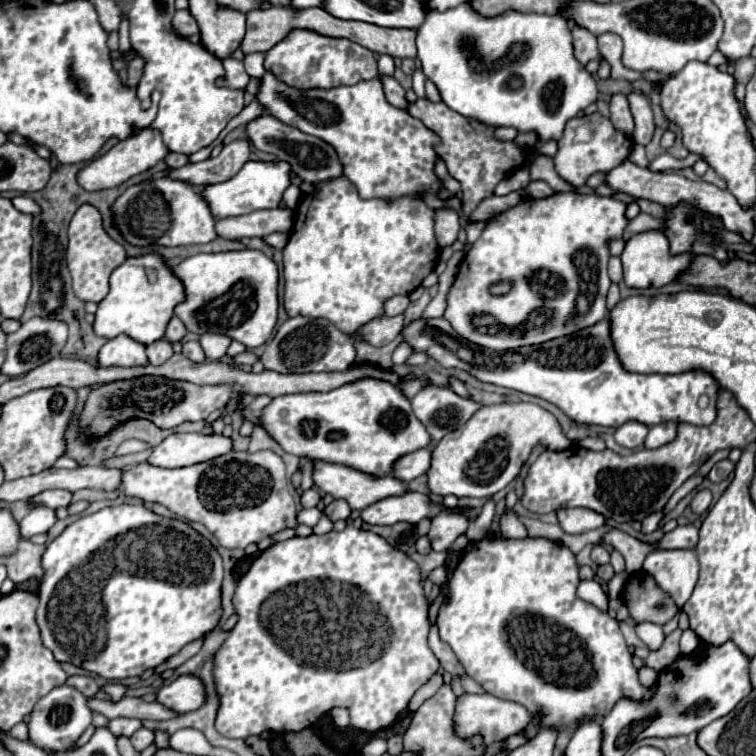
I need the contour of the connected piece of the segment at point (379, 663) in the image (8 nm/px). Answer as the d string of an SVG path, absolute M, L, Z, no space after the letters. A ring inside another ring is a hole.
M352 523L346 525L344 531L330 531L324 535L310 535L310 537L292 537L288 541L280 541L272 547L268 547L248 569L248 573L240 579L236 593L234 593L234 607L240 615L240 621L230 631L228 639L222 643L222 647L216 653L216 665L214 665L214 679L216 689L220 693L220 709L216 717L216 729L224 737L252 737L262 735L264 731L276 731L276 733L288 733L288 731L302 731L310 725L314 725L320 715L328 713L334 707L346 707L350 711L352 727L374 733L378 729L390 727L400 713L406 711L408 701L416 693L420 685L424 685L438 669L440 663L434 657L432 649L428 647L428 603L421 583L420 569L418 565L402 551L392 547L386 539L372 531L356 529Z

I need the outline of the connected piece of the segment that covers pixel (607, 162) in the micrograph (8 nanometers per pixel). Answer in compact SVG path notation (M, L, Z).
M592 113L592 115L580 115L580 117L572 117L566 123L564 129L564 137L558 141L558 153L554 157L554 165L556 171L562 179L566 179L568 183L582 187L586 183L586 179L598 171L612 171L614 167L618 167L620 163L624 163L632 151L632 139L628 135L624 135L622 131L618 131L610 119L602 117L600 113Z

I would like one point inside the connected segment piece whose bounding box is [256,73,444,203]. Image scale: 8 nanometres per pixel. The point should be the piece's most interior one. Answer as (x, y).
(386, 153)

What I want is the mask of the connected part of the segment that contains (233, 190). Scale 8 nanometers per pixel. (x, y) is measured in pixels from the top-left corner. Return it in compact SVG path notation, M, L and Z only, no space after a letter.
M248 161L230 181L218 183L218 185L208 185L202 197L208 201L208 207L214 215L214 219L224 219L224 217L236 217L236 215L246 215L258 209L274 209L278 207L282 193L290 185L290 165L284 161L278 163L260 163L260 161Z

